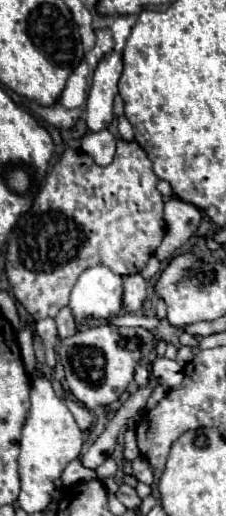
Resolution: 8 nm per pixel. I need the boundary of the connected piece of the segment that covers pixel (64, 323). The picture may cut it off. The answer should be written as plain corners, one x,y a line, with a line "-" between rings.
63,307
63,309
59,311
59,315
55,317
55,321
57,321
57,331
59,331
59,337
61,337
61,339
71,337
71,335
77,333
77,325
75,325
75,321
73,321
73,315
71,315
69,307

